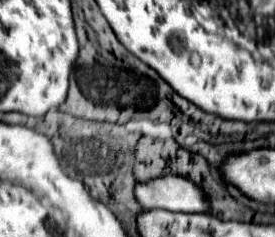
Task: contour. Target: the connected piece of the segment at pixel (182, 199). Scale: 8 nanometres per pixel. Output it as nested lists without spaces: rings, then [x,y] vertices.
[[[161,175],[145,183],[137,183],[135,195],[145,209],[165,209],[181,213],[207,213],[209,199],[203,189],[181,175]]]

